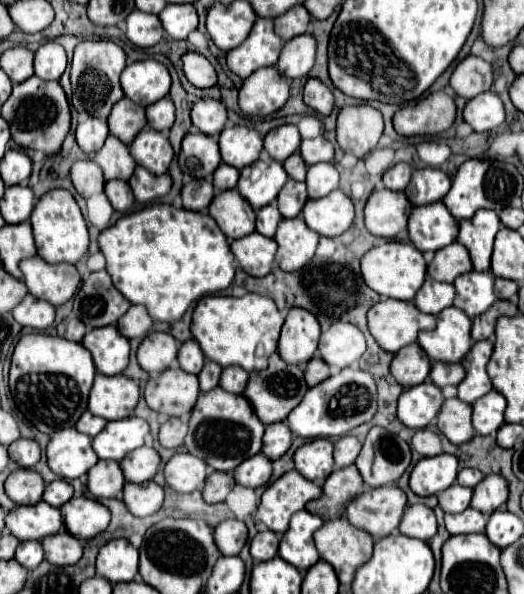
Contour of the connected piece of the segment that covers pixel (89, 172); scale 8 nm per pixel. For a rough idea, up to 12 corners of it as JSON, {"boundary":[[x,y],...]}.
{"boundary":[[86,159],[70,169],[76,191],[88,199],[104,191],[102,169]]}

